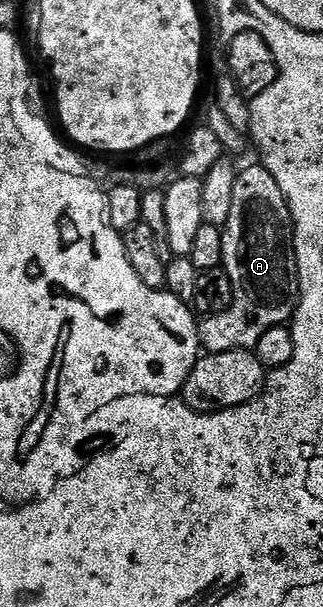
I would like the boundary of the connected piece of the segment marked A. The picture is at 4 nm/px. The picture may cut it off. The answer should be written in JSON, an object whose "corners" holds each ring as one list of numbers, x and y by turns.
{"corners":[[262,164,248,166,236,175,233,204,230,218,222,227,224,243,222,252,224,261,222,269,230,276,230,284,234,284,234,300,226,312,207,315,199,323,200,344,209,354,218,352,234,352,235,350,252,350,262,340,270,328,291,323,296,313,296,304,300,300,300,281,298,280,298,264,296,263,296,233,292,227,292,213,288,207,288,198,282,196,282,188,278,188,278,180]]}

